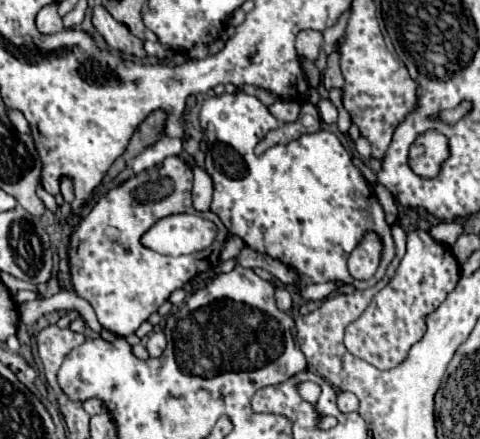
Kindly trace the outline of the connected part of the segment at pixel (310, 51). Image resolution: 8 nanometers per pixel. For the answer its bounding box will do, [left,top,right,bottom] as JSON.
[297,30,323,60]

